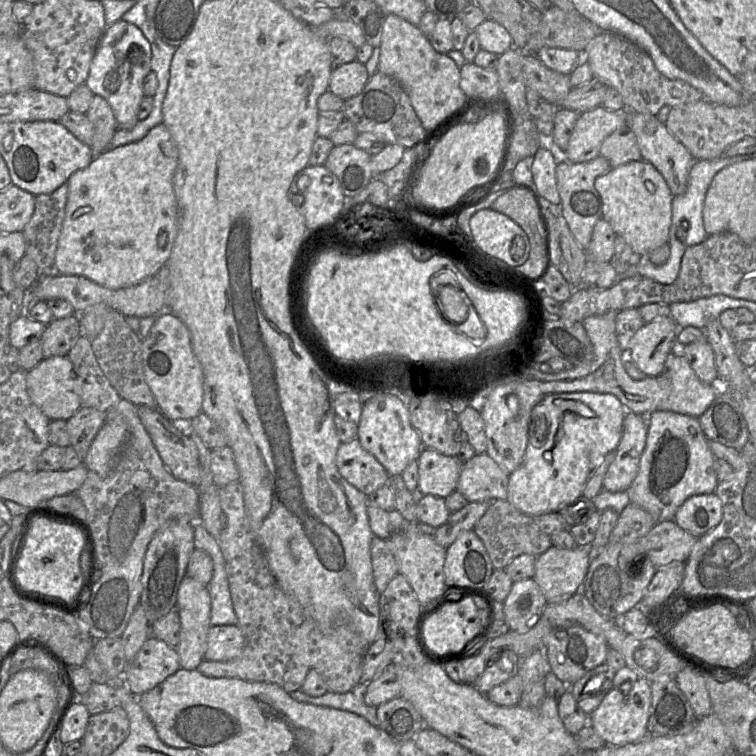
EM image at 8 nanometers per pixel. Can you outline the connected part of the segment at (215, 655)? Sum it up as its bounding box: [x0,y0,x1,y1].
[204,625,245,662]

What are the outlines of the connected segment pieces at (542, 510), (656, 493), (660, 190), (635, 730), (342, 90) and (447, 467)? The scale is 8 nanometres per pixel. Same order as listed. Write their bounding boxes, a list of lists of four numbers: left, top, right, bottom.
[[507,392,627,516],[627,411,718,520],[594,160,674,257],[589,666,651,746],[328,59,368,100],[418,448,463,498]]

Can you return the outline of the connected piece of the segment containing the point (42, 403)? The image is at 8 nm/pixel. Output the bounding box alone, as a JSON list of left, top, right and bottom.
[26,356,82,420]

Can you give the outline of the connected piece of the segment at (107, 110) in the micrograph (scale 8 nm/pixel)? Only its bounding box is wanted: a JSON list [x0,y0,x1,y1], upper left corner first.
[86,95,118,156]

